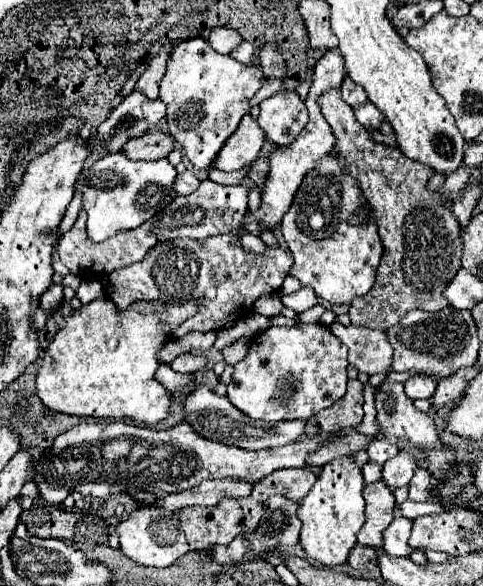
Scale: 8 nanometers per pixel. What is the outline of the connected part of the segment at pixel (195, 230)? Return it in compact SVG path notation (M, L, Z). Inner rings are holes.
M203 180L193 194L175 198L159 214L149 218L139 228L119 232L119 234L107 238L105 242L99 242L99 244L91 242L87 238L87 232L85 232L87 214L81 212L77 222L73 224L73 228L69 232L65 232L65 236L61 238L57 252L59 252L61 262L75 276L81 276L81 270L91 272L95 276L97 274L111 274L117 268L123 268L123 266L129 266L133 262L143 260L143 256L149 252L149 248L153 248L161 240L169 240L169 238L197 238L197 240L201 240L207 236L215 236L221 232L233 232L233 230L237 230L241 234L241 242L243 242L245 250L263 254L267 248L265 242L259 240L257 236L251 236L247 230L241 228L243 214L247 212L247 194L249 194L247 188L241 184L219 186L211 180Z

